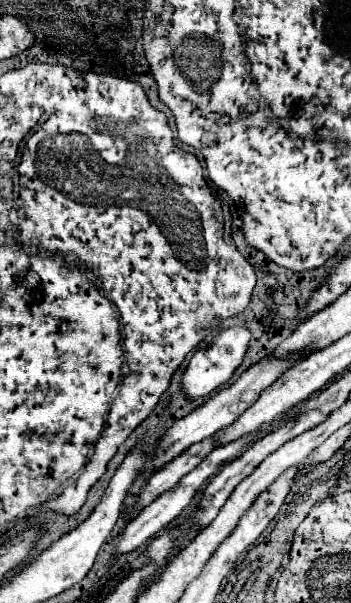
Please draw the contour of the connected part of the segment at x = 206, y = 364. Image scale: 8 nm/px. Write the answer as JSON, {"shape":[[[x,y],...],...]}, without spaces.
{"shape":[[[228,327],[220,333],[216,333],[212,343],[208,347],[198,349],[194,353],[194,357],[190,359],[188,369],[184,373],[184,379],[182,379],[184,393],[190,399],[198,399],[198,397],[210,395],[214,389],[218,389],[222,383],[226,383],[232,377],[232,373],[236,371],[236,367],[242,363],[250,339],[252,339],[252,333],[248,331],[248,327]]]}

